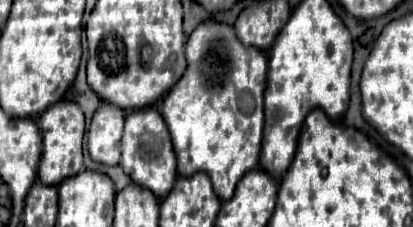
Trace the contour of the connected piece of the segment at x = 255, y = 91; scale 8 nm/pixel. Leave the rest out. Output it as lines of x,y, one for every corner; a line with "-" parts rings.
214,19
202,21
186,41
186,61
188,67
184,77
164,95
162,117
172,133
174,153
178,157
178,173
190,177
192,173
204,171
210,175
216,195
226,201
232,197
238,179
258,167
262,129
264,129
264,89
268,75
268,57
260,49
248,49
236,41
236,31
228,23

